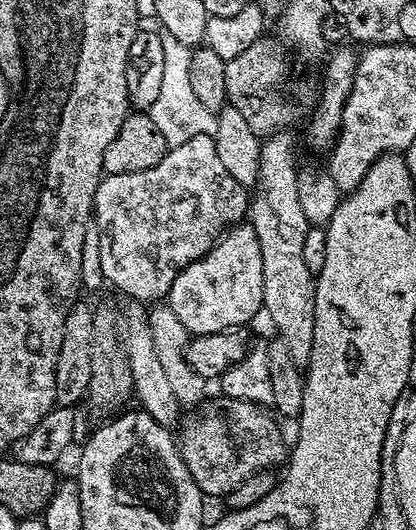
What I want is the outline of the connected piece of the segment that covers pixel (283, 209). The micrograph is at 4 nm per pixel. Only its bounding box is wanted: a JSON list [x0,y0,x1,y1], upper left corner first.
[249,130,316,369]

